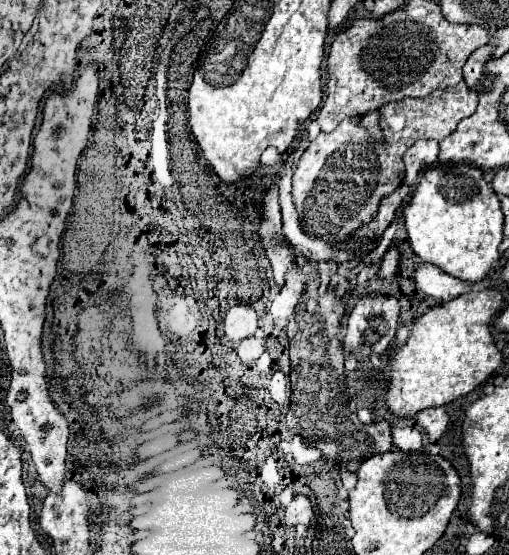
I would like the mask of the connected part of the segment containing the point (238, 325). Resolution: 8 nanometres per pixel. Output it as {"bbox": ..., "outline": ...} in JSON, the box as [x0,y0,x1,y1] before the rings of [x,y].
{"bbox":[225,306,257,342],"outline":[[[231,306],[225,314],[225,336],[233,342],[253,336],[257,330],[257,312],[251,306]]]}

